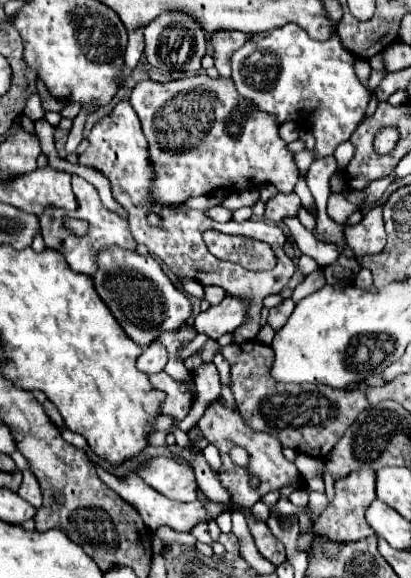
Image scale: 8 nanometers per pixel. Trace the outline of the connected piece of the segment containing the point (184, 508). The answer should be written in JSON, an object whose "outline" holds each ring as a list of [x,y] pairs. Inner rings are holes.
{"outline":[[[97,467],[97,473],[99,477],[109,485],[109,489],[113,489],[117,495],[121,495],[125,501],[129,501],[129,505],[137,507],[141,519],[145,521],[145,525],[151,529],[151,531],[157,531],[161,525],[167,525],[171,527],[173,531],[179,531],[179,533],[191,533],[191,529],[197,525],[197,523],[209,523],[213,519],[217,519],[223,511],[229,511],[227,505],[221,505],[221,503],[213,503],[213,501],[207,501],[207,503],[199,503],[199,501],[193,501],[193,503],[179,503],[179,501],[171,501],[167,499],[165,495],[157,493],[155,489],[151,489],[141,477],[137,475],[131,475],[127,479],[117,479],[113,477],[111,473],[103,471],[101,467]]]}

